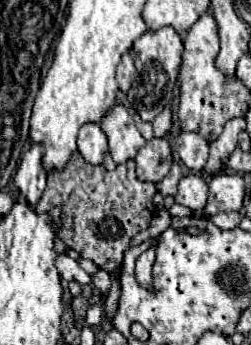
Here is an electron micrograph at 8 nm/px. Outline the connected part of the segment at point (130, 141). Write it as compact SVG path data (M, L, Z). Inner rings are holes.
M114 105L104 115L100 125L108 135L110 153L116 163L126 163L128 159L134 159L138 149L146 143L146 139L136 129L134 119L124 105Z

